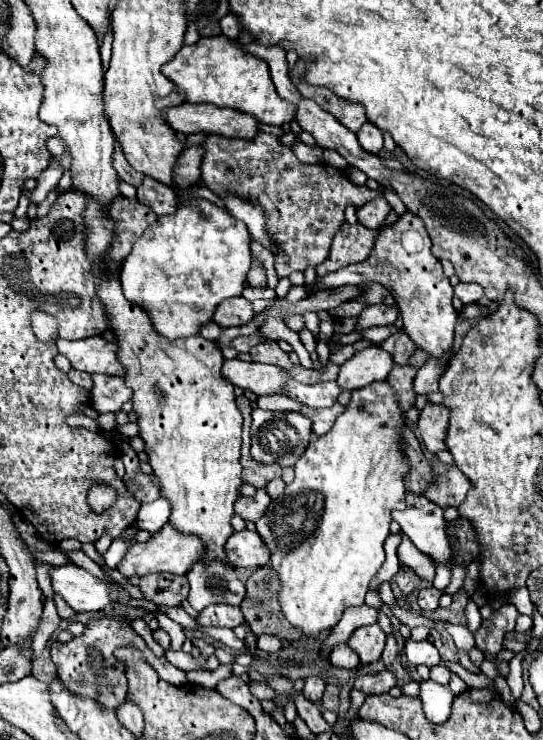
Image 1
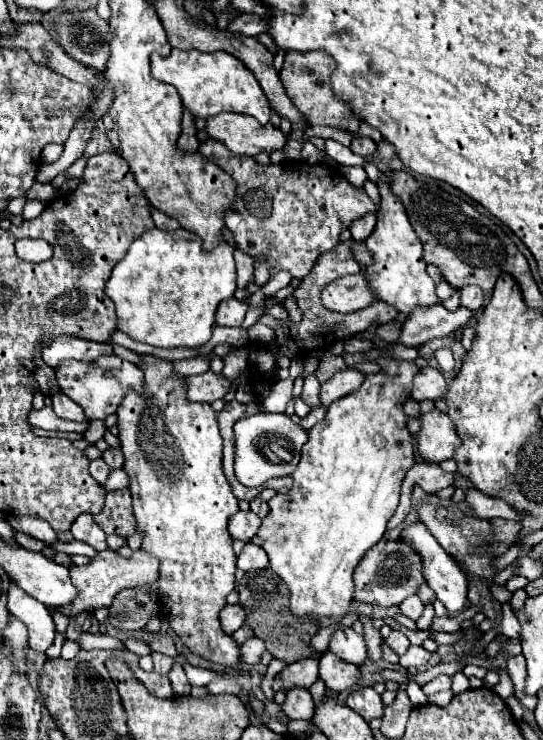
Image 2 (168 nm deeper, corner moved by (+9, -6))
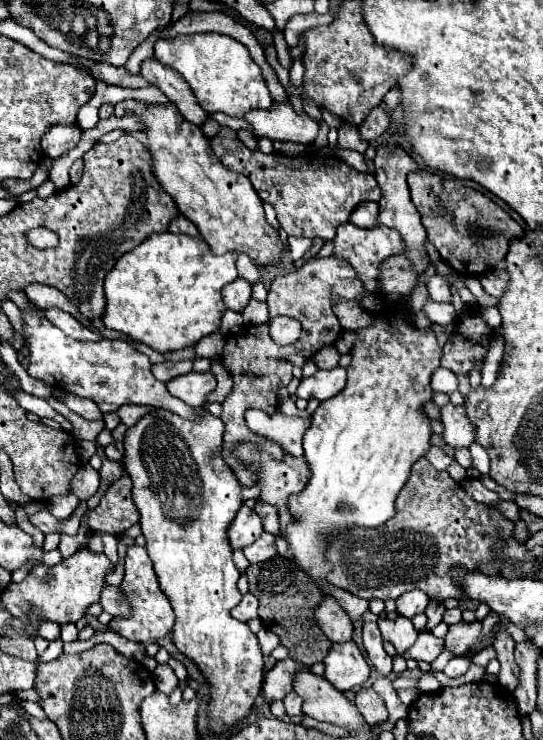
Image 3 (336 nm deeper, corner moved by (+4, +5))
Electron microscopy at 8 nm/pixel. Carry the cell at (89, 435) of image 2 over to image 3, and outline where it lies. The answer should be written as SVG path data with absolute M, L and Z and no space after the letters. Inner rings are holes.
M54 396L48 397L46 400L52 404L52 408L54 408L58 414L62 414L62 416L72 424L72 434L74 434L76 438L80 438L80 440L96 440L96 436L102 432L104 420L86 420L86 418L74 414L72 410L68 410L68 408L66 408L58 398L54 398Z

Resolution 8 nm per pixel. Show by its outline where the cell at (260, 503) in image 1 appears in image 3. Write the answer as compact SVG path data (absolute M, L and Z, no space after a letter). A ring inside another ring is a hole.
M244 504L238 510L236 518L232 520L232 526L230 526L230 532L228 532L232 548L244 548L244 546L252 544L262 534L262 530L264 530L262 518L252 508L248 508Z

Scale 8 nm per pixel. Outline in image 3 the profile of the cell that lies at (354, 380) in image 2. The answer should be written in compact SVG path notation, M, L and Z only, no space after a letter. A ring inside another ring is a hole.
M336 366L332 370L318 370L310 378L302 378L296 396L298 398L318 398L320 402L326 398L336 396L346 384L346 368Z

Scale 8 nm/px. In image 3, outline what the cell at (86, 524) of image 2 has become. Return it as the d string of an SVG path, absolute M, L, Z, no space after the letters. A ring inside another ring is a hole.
M94 532L94 534L104 542L104 554L116 564L116 560L118 560L118 554L116 554L116 542L118 542L118 538L114 534L108 534L108 532Z

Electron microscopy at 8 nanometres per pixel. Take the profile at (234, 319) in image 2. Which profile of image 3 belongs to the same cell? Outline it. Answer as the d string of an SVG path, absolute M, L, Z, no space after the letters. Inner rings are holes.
M236 278L226 288L222 288L222 298L228 310L242 312L252 298L252 286L244 278Z

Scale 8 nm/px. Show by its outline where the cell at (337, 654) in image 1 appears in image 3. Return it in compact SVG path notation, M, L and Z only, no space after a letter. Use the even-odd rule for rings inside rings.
M356 642L334 644L324 658L326 680L334 684L340 692L346 692L354 686L362 686L370 676L370 666Z

